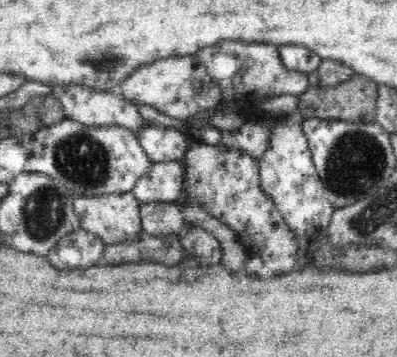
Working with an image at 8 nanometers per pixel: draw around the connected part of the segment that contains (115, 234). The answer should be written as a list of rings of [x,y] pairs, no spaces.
[[[117,191],[112,192],[111,195],[79,196],[74,200],[74,208],[78,215],[80,228],[105,239],[107,245],[137,238],[139,232],[142,231],[140,203],[135,199],[132,191]]]

